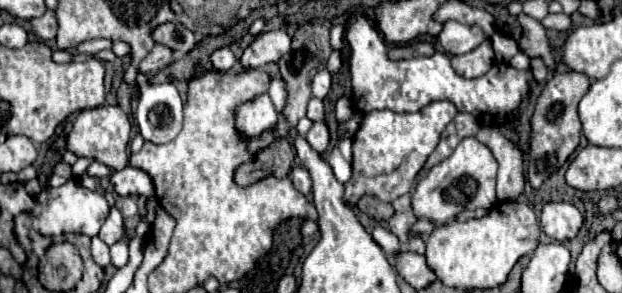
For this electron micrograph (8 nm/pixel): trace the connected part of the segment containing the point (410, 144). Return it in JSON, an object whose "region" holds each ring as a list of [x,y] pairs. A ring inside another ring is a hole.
{"region":[[[448,100],[432,102],[414,114],[396,114],[390,110],[372,110],[364,114],[362,124],[352,140],[354,174],[346,182],[344,202],[354,206],[364,194],[370,194],[390,204],[398,196],[408,194],[426,158],[438,146],[440,134],[456,114],[456,106]]]}

